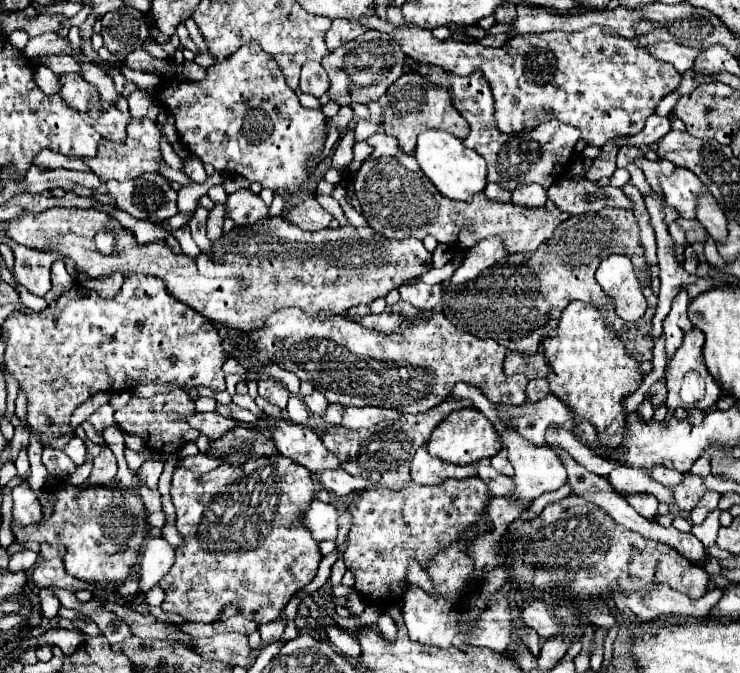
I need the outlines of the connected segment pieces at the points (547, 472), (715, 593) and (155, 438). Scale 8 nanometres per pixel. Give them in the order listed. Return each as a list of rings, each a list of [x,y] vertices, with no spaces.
[[[512,430],[500,432],[500,442],[508,448],[508,460],[514,466],[512,480],[516,484],[516,492],[510,496],[510,500],[534,500],[534,498],[542,496],[544,492],[552,492],[552,490],[558,490],[560,486],[564,486],[566,470],[550,446],[534,446],[534,444],[526,442],[518,432],[512,432]]]
[[[654,584],[648,594],[614,594],[612,596],[618,610],[630,610],[638,620],[652,622],[652,620],[670,620],[674,618],[698,618],[698,620],[710,620],[712,608],[720,602],[722,590],[714,588],[704,598],[692,602],[686,598],[686,594],[678,594],[676,590]]]
[[[174,390],[170,394],[158,394],[152,398],[130,398],[130,402],[122,410],[118,410],[114,418],[124,432],[138,434],[154,452],[166,454],[176,452],[182,444],[196,440],[198,432],[184,422],[190,412],[194,412],[192,398],[184,390]]]

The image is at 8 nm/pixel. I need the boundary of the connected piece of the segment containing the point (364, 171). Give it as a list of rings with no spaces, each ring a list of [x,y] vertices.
[[[378,132],[366,142],[374,148],[374,152],[364,160],[354,178],[354,192],[368,226],[376,234],[388,236],[390,240],[406,236],[424,240],[426,236],[434,236],[438,238],[438,244],[454,246],[454,250],[468,250],[488,236],[498,236],[508,254],[516,254],[536,250],[568,218],[568,214],[558,208],[552,212],[546,208],[528,210],[514,204],[492,202],[484,194],[476,194],[474,202],[456,202],[444,198],[430,178],[420,170],[416,156],[404,154],[400,146],[396,146],[396,138]]]

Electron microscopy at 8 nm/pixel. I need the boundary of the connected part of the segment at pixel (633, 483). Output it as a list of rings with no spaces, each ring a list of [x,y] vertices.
[[[618,466],[614,468],[608,476],[604,476],[612,488],[622,494],[622,496],[632,496],[632,494],[652,494],[658,498],[658,502],[664,504],[674,504],[672,498],[672,488],[666,484],[660,484],[650,476],[648,470],[644,468],[628,468],[628,466]]]

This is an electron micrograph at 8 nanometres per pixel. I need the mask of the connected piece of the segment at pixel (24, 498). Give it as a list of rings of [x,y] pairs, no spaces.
[[[20,484],[12,488],[14,508],[12,508],[12,524],[30,526],[42,518],[42,508],[38,506],[38,496],[30,490],[28,484]]]

